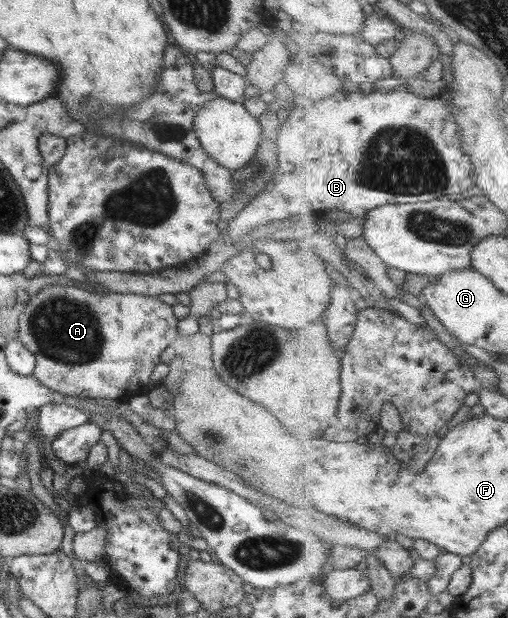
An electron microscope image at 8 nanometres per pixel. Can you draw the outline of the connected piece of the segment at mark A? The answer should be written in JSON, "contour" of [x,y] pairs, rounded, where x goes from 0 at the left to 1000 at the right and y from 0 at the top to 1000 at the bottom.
{"contour":[[[94,460],[59,481],[47,503],[35,510],[31,549],[67,574],[69,595],[61,610],[83,625],[136,642],[238,647],[240,641],[268,641],[276,623],[293,620],[303,592],[315,587],[311,574],[344,553],[350,518],[337,497],[307,481],[179,469],[161,460],[144,464]]]}

